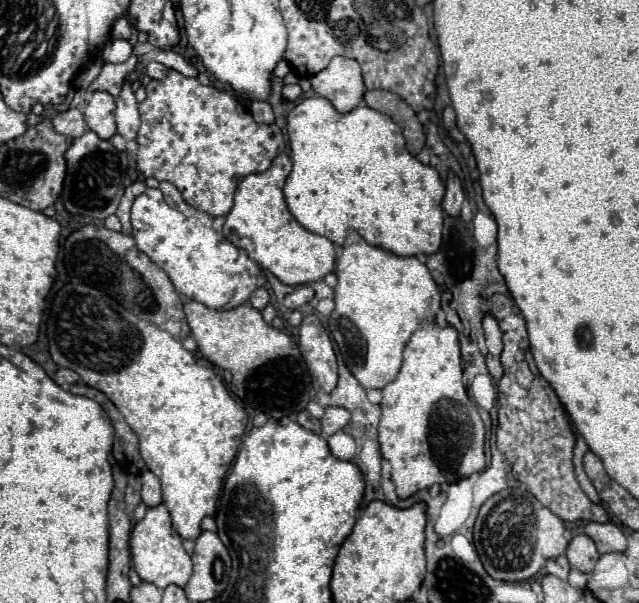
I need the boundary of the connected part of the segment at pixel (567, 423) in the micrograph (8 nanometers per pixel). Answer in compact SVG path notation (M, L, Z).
M495 294L489 298L489 312L497 318L503 332L503 378L497 382L497 408L499 408L499 426L497 426L497 448L511 464L513 476L529 486L529 492L555 516L561 520L591 520L607 522L609 514L603 504L591 502L581 490L575 472L573 472L573 448L575 434L571 430L571 420L563 410L557 394L549 382L541 376L535 376L527 362L525 350L529 348L525 320L509 296Z

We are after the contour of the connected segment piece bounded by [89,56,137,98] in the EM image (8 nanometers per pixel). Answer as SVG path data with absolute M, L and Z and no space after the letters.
M131 56L127 62L121 62L119 64L113 64L111 62L103 64L101 74L99 74L97 80L89 86L89 90L101 88L101 90L109 92L113 98L117 98L119 92L121 92L123 80L127 78L127 74L129 74L135 66L137 66L137 58L135 58L135 56Z

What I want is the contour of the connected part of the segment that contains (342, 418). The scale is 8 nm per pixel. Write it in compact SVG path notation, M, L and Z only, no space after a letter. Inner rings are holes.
M327 408L325 416L321 418L323 424L323 432L325 434L335 434L337 430L341 430L347 422L349 422L349 410L345 408Z

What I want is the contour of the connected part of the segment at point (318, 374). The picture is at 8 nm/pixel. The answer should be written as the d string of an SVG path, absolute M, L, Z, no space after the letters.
M315 314L303 316L299 332L299 350L319 386L325 392L331 392L337 386L337 360L333 344Z

